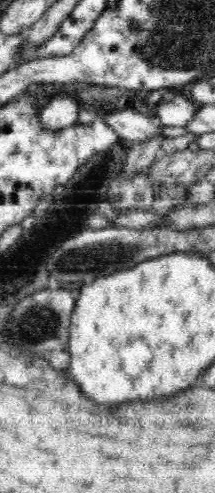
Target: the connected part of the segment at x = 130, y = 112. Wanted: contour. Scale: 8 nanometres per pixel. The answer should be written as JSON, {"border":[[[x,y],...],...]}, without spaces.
{"border":[[[128,107],[119,109],[119,111],[111,111],[109,115],[101,115],[101,118],[119,133],[119,138],[131,146],[155,137],[161,129],[160,119],[155,114],[143,115]]]}

